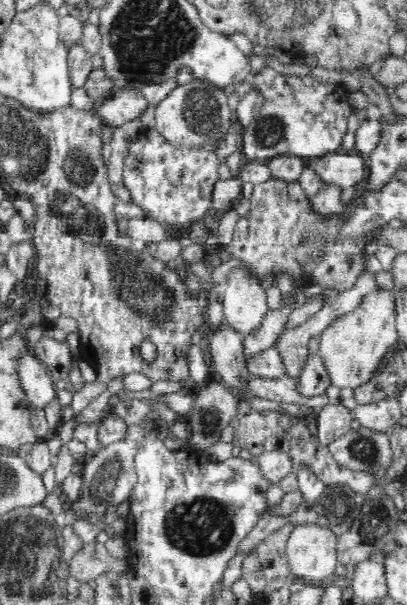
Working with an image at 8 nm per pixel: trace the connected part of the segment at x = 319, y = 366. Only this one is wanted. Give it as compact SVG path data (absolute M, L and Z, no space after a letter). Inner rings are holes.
M318 351L308 353L300 374L295 378L295 391L304 398L312 398L326 395L326 390L332 385L322 356Z

